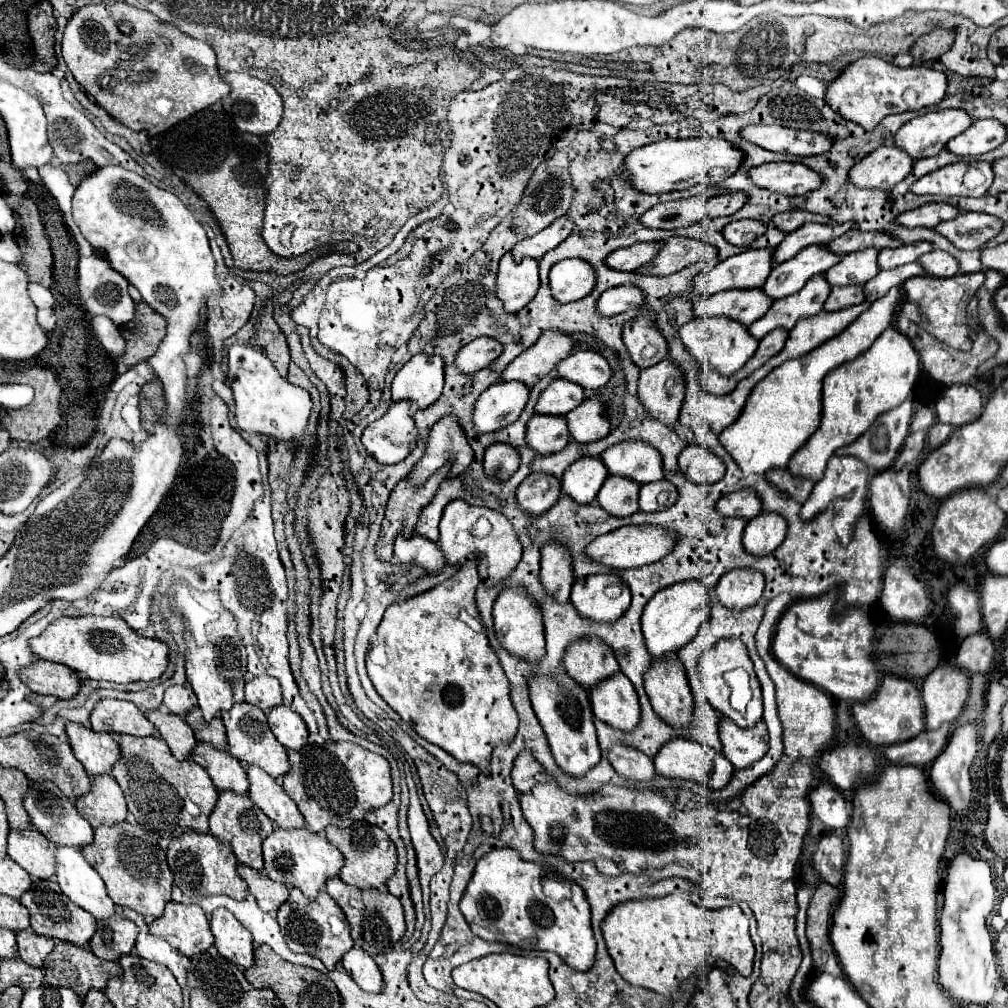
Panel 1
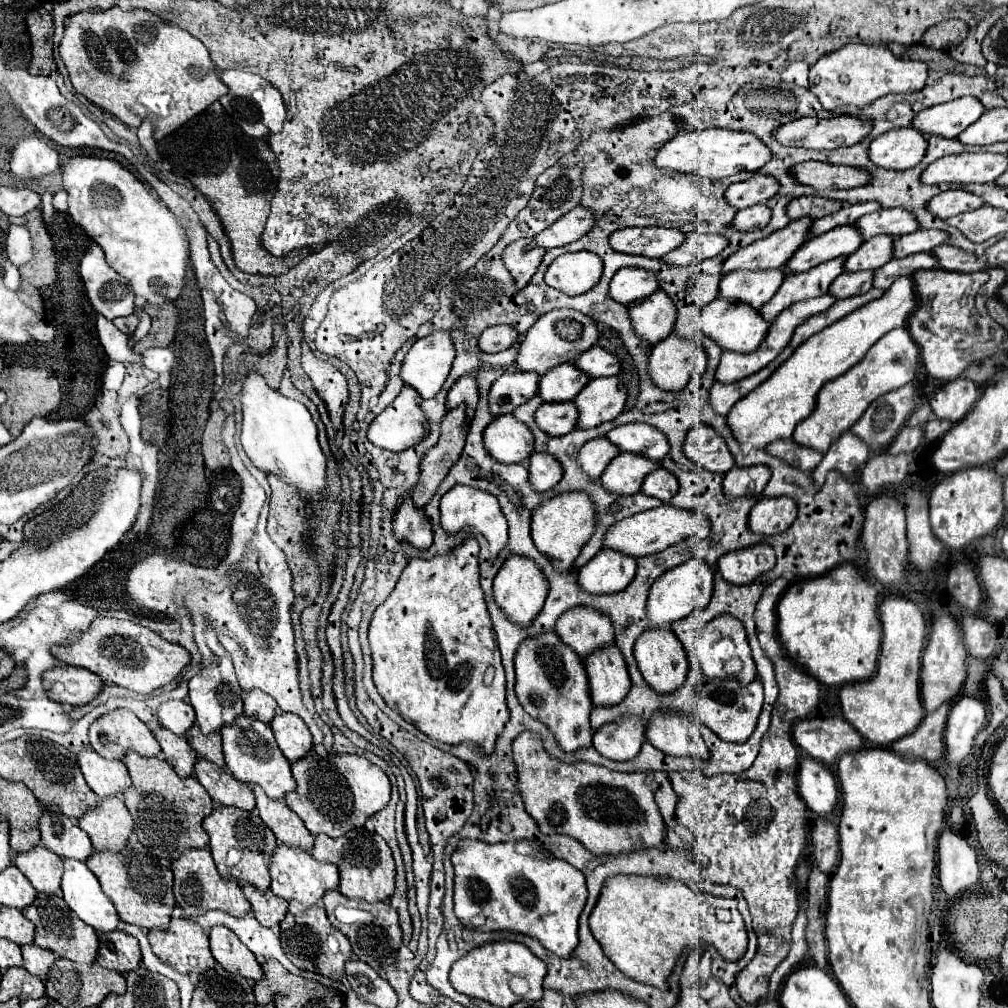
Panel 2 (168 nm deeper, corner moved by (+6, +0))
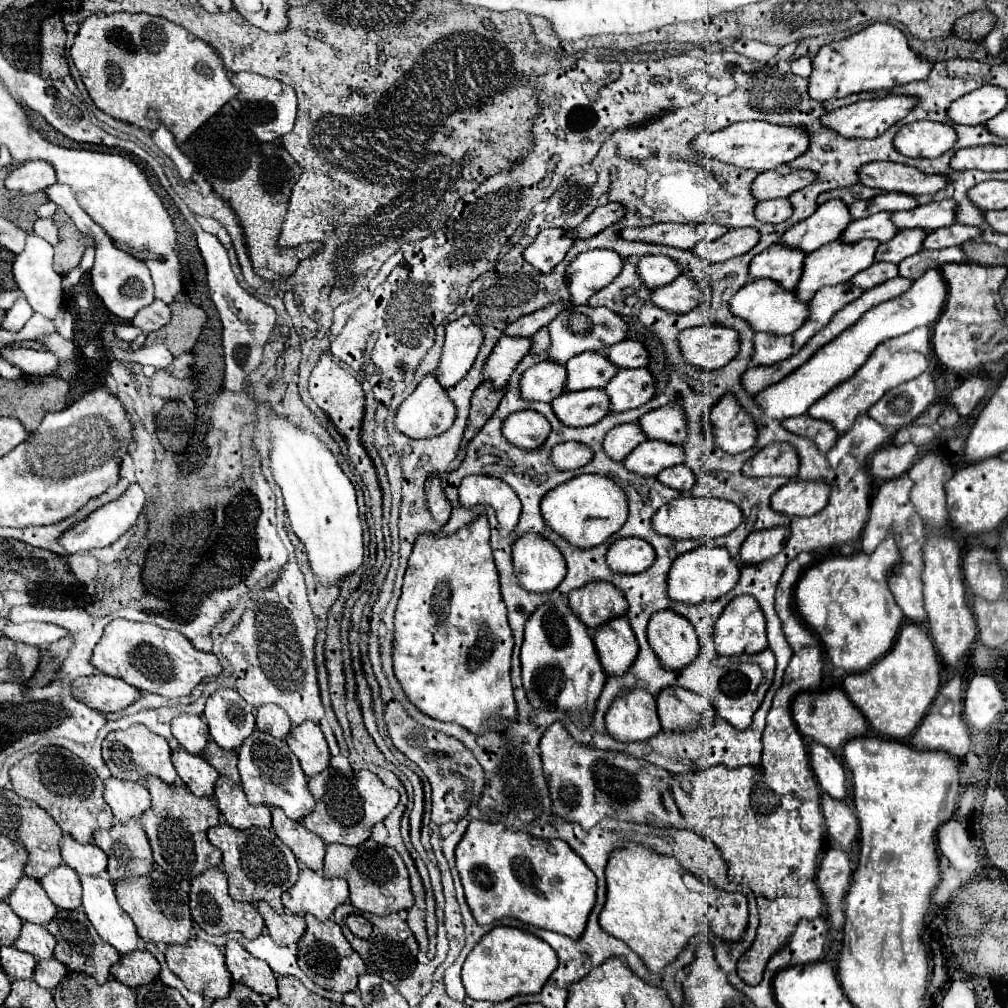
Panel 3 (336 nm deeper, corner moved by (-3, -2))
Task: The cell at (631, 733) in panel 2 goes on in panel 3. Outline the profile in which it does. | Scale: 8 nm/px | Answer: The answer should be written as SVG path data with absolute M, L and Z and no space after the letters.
M642 688L626 690L610 704L606 728L620 742L638 742L656 736L662 730L656 714L656 698Z

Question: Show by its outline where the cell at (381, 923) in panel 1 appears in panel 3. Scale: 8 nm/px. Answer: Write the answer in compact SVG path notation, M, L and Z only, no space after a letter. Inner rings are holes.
M342 904L340 908L336 908L334 912L334 922L342 928L344 936L348 938L348 942L352 944L352 948L360 954L360 958L364 960L364 964L368 966L368 972L382 976L388 982L398 982L402 978L408 978L414 968L416 968L416 954L418 954L418 942L412 934L412 930L408 928L406 920L400 914L392 914L392 916L376 916L370 912L362 912L358 908L354 908L352 904ZM350 914L360 914L364 916L370 924L372 924L372 936L368 940L356 938L348 928L346 928L346 918Z

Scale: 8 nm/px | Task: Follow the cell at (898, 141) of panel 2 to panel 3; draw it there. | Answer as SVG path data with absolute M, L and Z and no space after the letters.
M912 122L896 134L896 148L910 158L936 158L956 144L958 136L948 122Z

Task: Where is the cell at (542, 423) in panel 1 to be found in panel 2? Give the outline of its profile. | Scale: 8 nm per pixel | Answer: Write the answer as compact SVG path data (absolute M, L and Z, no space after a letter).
M563 402L563 404L541 404L535 412L537 426L547 436L565 436L575 428L575 404Z

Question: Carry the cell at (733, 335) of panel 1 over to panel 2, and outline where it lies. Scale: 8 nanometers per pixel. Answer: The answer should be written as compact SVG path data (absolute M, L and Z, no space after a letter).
M713 300L707 308L699 312L699 316L691 320L691 324L693 328L703 330L723 350L731 350L737 354L755 352L761 340L765 338L765 332L769 326L769 322L763 322L763 318L759 318L757 310L751 310L749 306L743 306L741 302L723 302L723 300Z

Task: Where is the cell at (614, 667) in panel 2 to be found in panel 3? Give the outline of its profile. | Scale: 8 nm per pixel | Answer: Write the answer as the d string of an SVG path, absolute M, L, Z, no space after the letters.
M616 616L594 632L594 646L608 676L624 674L638 654L638 642L628 616Z

